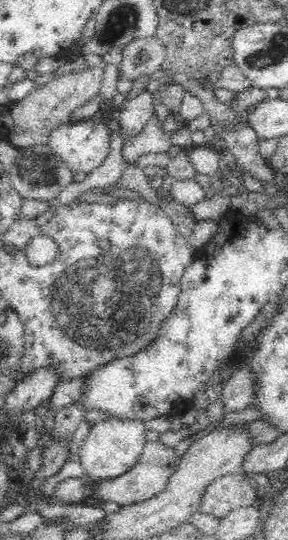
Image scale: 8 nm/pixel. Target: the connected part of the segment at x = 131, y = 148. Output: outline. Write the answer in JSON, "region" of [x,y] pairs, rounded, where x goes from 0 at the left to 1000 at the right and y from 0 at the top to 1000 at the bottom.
{"region":[[[528,213],[497,235],[493,246],[434,259],[427,293],[458,304],[500,287],[580,281],[594,267],[594,256],[556,237],[542,213]]]}

